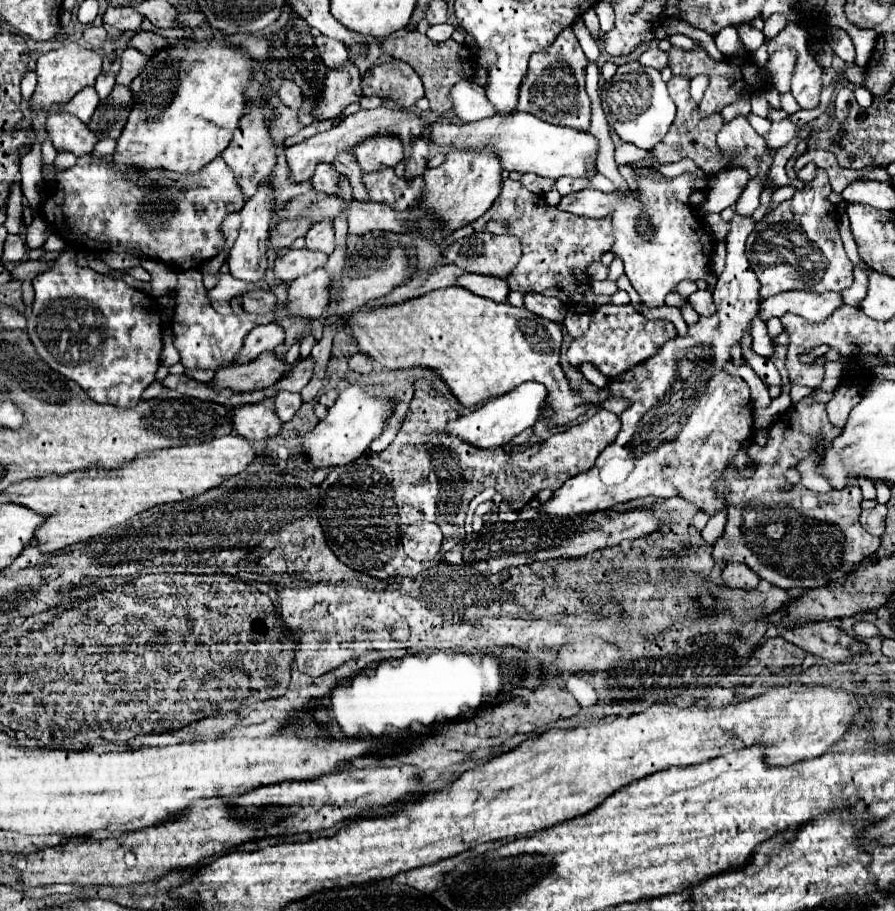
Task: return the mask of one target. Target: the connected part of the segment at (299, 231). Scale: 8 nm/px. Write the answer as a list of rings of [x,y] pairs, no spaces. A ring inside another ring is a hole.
[[[297,218],[297,220],[283,220],[277,226],[273,226],[271,230],[271,238],[269,244],[271,248],[289,248],[293,244],[295,238],[301,238],[307,234],[307,230],[311,228],[311,224],[307,222],[307,218]]]

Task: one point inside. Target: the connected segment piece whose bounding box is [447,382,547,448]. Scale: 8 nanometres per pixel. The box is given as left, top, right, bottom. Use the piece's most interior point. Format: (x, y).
(493, 424)

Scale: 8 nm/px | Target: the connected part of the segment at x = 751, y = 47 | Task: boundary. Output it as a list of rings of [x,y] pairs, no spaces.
[[[741,24],[741,26],[737,26],[737,30],[739,30],[741,42],[745,44],[745,48],[747,48],[749,52],[755,52],[755,50],[765,42],[763,32],[757,30],[757,28],[753,28],[753,26],[749,26],[749,24]]]

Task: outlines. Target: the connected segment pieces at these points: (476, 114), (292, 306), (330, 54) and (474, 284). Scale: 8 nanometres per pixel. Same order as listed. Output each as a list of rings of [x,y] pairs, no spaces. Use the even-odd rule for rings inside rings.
[[[473,80],[457,82],[449,96],[453,102],[451,110],[461,122],[477,122],[495,114],[493,106],[485,98],[483,86],[475,84]]]
[[[317,268],[317,270],[313,270],[313,274],[305,274],[297,280],[293,280],[289,284],[289,298],[287,298],[289,310],[299,318],[319,318],[319,316],[323,316],[323,312],[329,304],[329,282],[331,282],[331,278],[327,276],[325,268]]]
[[[319,34],[315,38],[315,44],[317,44],[319,54],[321,54],[323,62],[327,64],[327,68],[337,68],[347,60],[347,48],[343,42],[337,42],[337,40],[331,40],[331,38]]]
[[[463,274],[457,280],[457,286],[463,286],[471,290],[473,294],[489,298],[493,302],[507,302],[507,296],[511,292],[505,278],[493,278],[493,276],[483,276],[483,274]]]

